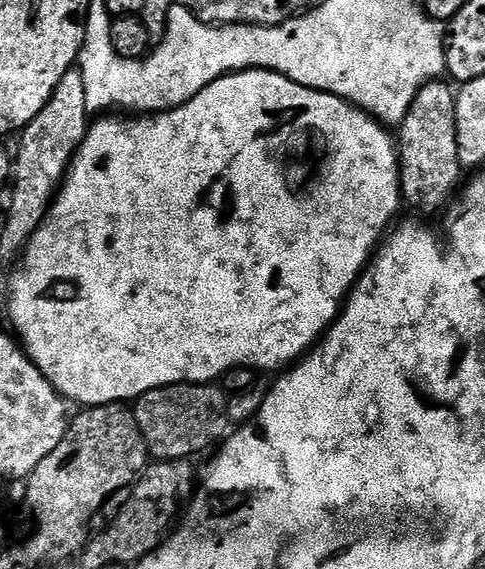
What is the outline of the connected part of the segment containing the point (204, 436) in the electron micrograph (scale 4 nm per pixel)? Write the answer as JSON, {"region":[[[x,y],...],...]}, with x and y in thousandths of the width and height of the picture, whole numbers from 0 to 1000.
{"region":[[[447,673],[346,677],[303,687],[272,707],[270,717],[299,784],[307,787],[309,805],[326,810],[379,810],[462,777],[476,754],[470,705],[464,685]]]}

